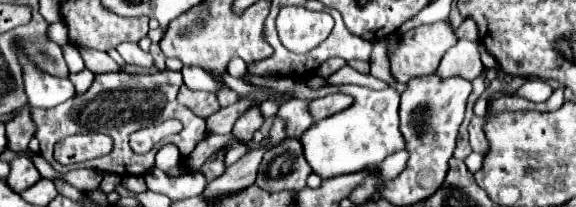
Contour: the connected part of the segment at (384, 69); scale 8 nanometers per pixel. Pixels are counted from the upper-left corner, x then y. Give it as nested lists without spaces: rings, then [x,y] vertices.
[[[384,39],[378,40],[373,43],[370,62],[368,62],[368,60],[352,60],[352,62],[348,62],[348,64],[350,64],[354,70],[358,70],[360,74],[371,74],[372,76],[385,81],[402,94],[404,86],[399,82],[396,82],[396,79],[390,72],[386,45],[387,43]]]

